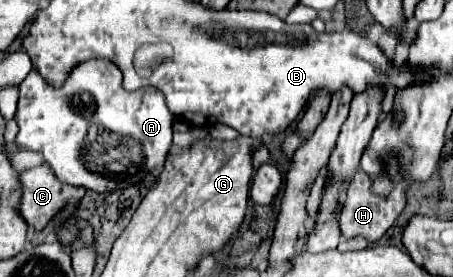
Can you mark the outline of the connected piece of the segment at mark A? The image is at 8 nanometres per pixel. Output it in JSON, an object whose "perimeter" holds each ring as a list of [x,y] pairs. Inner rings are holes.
{"perimeter":[[[87,60],[79,64],[63,88],[49,86],[35,70],[23,80],[19,88],[19,108],[17,108],[17,146],[31,148],[43,154],[45,164],[49,164],[55,176],[69,186],[83,186],[93,192],[113,192],[117,188],[127,188],[137,184],[149,170],[161,168],[171,150],[173,138],[173,114],[165,106],[165,96],[161,90],[147,86],[137,92],[127,92],[121,86],[121,70],[109,60]],[[95,128],[99,132],[99,148],[91,148],[89,132]]]}

